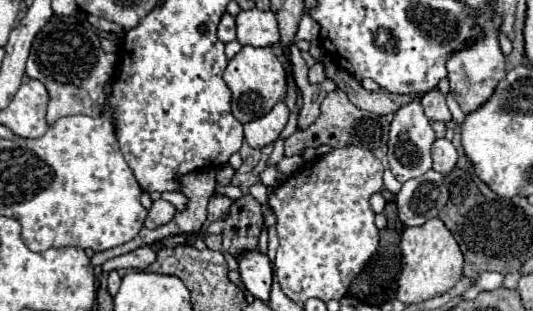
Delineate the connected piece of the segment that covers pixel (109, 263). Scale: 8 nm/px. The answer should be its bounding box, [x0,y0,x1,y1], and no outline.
[101,247,155,273]

